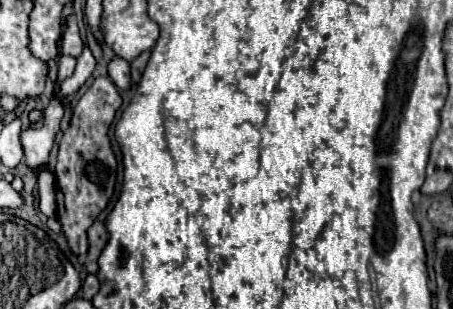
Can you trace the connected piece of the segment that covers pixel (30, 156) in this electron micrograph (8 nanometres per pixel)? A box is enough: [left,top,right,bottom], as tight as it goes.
[21,109,61,169]

